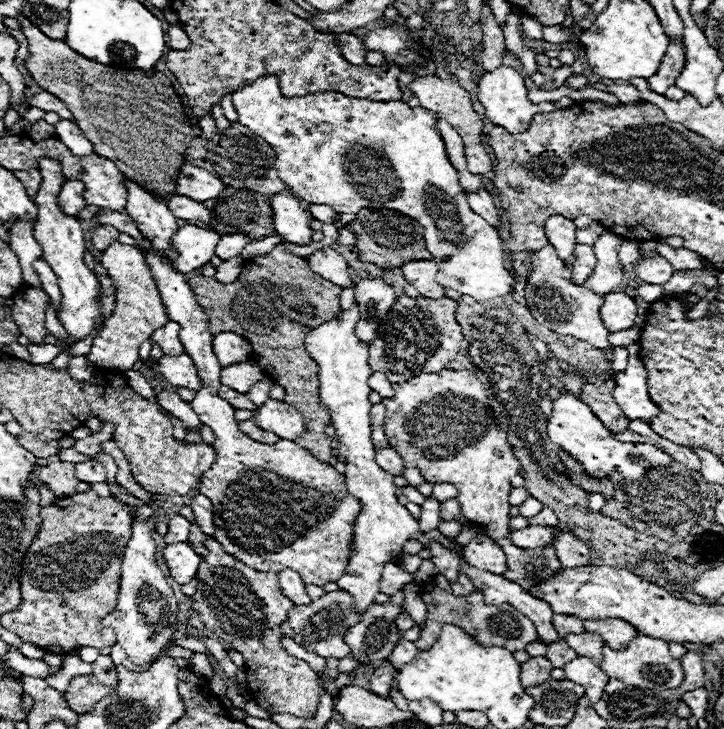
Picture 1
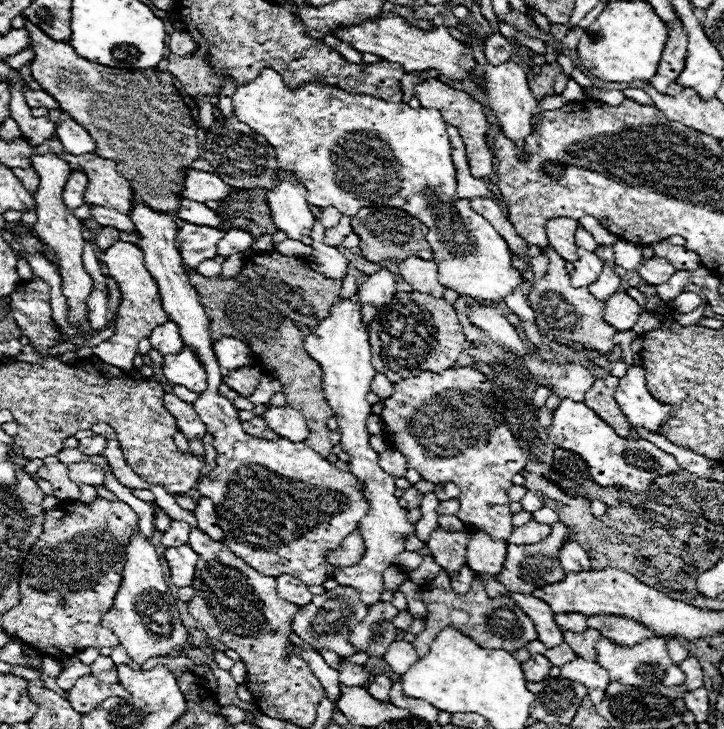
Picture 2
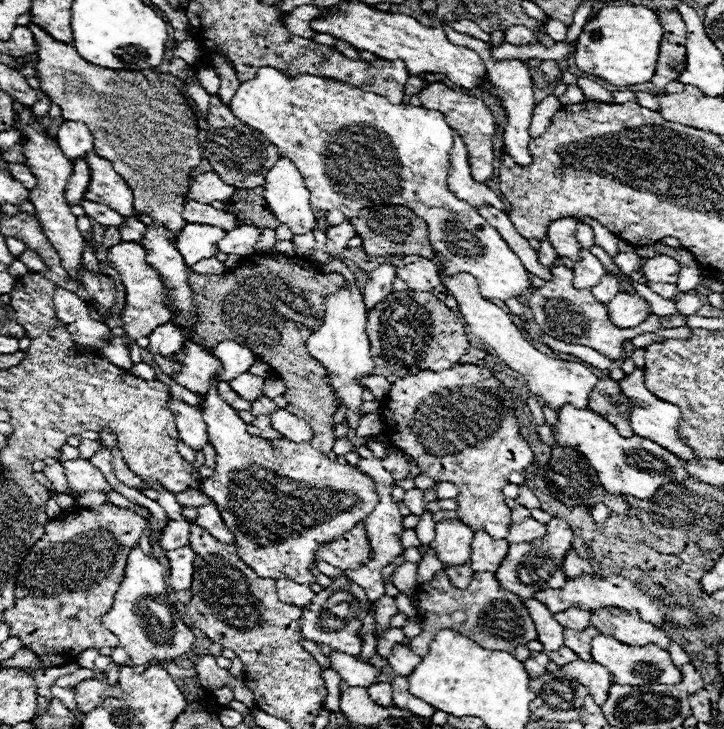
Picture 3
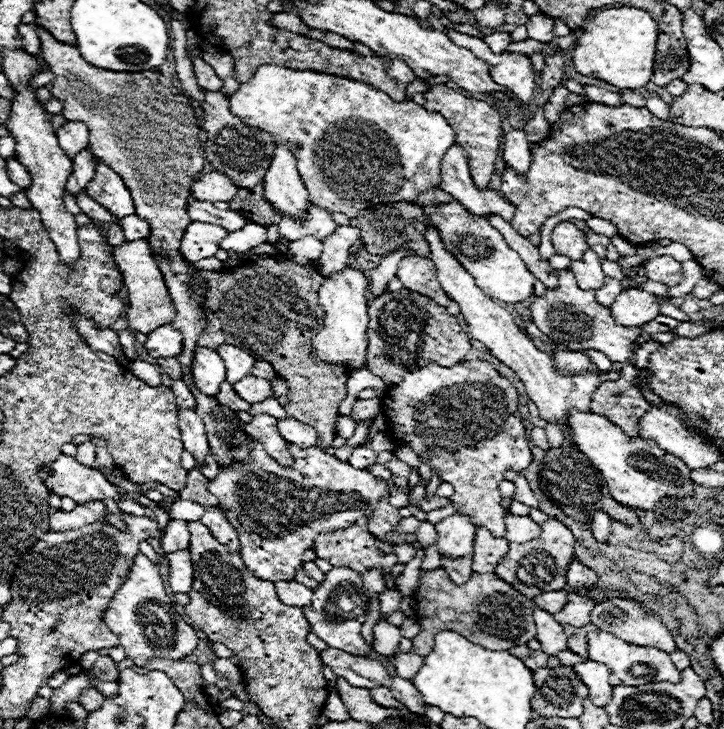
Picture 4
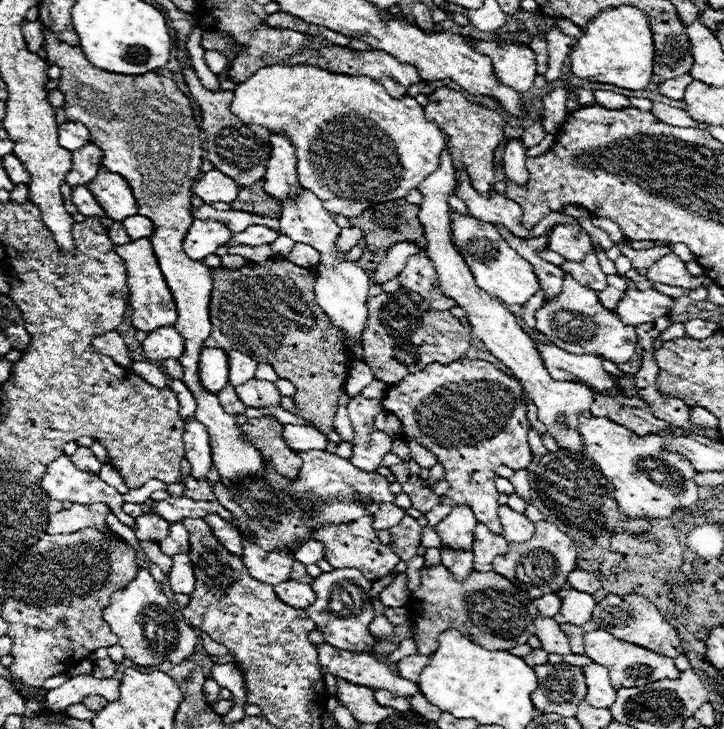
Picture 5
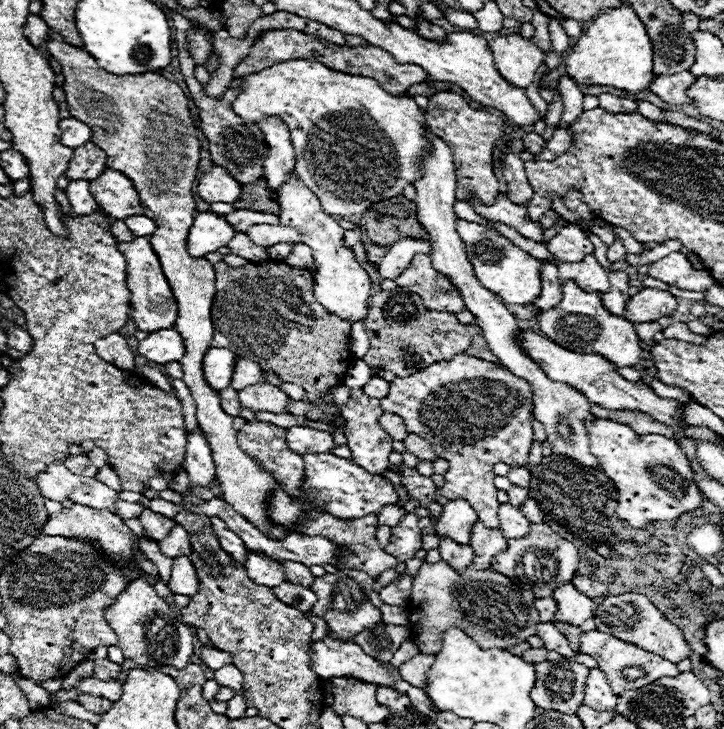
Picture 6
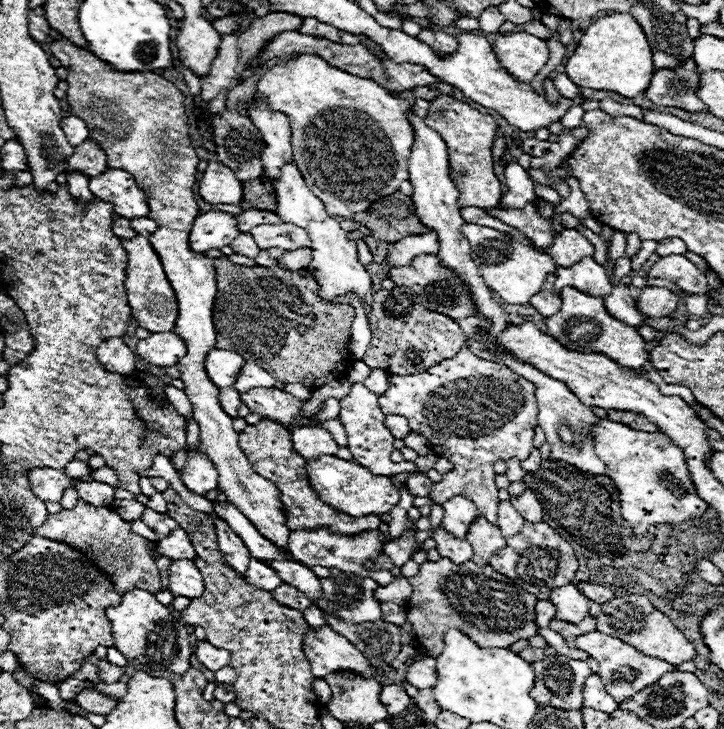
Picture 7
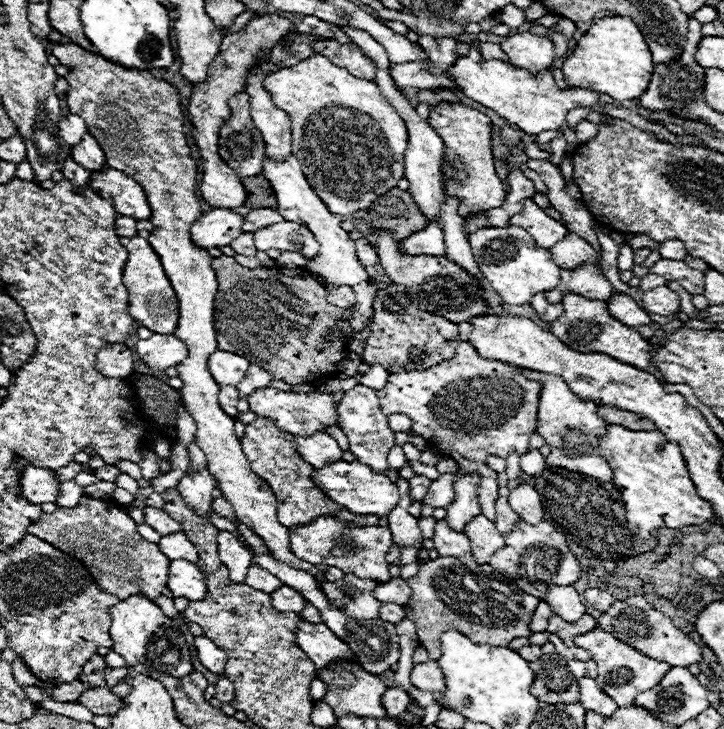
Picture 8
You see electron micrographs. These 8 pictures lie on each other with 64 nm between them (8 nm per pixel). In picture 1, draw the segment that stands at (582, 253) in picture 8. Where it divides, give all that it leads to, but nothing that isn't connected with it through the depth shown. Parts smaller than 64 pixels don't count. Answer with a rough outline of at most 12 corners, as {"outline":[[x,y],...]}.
{"outline":[[564,216],[546,220],[546,236],[566,264],[574,262],[576,226]]}

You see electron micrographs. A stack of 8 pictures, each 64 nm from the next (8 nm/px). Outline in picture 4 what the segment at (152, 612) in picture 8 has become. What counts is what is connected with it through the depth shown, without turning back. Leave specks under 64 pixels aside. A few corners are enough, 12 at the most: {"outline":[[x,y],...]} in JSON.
{"outline":[[136,554],[102,620],[136,666],[180,660],[198,644]]}

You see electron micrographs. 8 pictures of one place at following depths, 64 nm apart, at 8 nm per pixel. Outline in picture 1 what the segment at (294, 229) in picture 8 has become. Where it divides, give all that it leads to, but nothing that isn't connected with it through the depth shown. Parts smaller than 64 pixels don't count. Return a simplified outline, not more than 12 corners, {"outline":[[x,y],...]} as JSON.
{"outline":[[244,234],[222,236],[216,256],[238,256],[250,240]]}

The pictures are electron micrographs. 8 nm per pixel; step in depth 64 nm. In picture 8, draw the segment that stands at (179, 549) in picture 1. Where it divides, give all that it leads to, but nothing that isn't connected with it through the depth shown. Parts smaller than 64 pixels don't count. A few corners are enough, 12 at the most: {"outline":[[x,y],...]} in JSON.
{"outline":[[172,560],[168,588],[174,598],[202,600],[206,584],[196,564]]}

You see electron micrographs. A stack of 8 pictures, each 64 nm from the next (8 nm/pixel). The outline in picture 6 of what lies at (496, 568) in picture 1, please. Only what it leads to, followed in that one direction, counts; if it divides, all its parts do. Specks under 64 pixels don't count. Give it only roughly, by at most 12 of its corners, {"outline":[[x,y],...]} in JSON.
{"outline":[[480,520],[472,528],[474,568],[488,570],[490,560],[508,548],[500,530]]}

